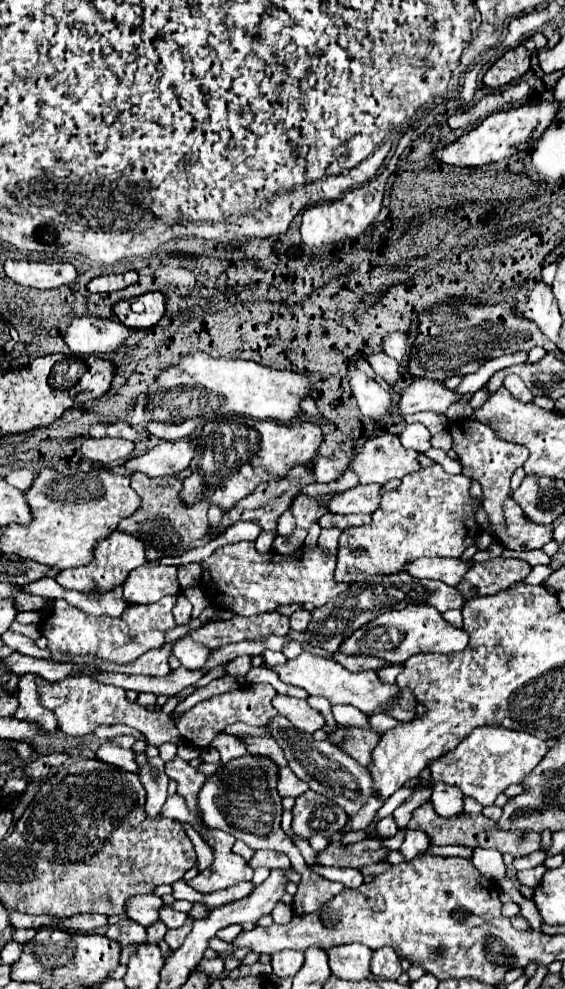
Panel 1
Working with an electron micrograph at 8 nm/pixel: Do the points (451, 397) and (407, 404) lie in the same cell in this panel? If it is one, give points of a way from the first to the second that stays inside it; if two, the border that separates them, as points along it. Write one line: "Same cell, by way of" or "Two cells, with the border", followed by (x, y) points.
Same cell, by way of (418, 398)

